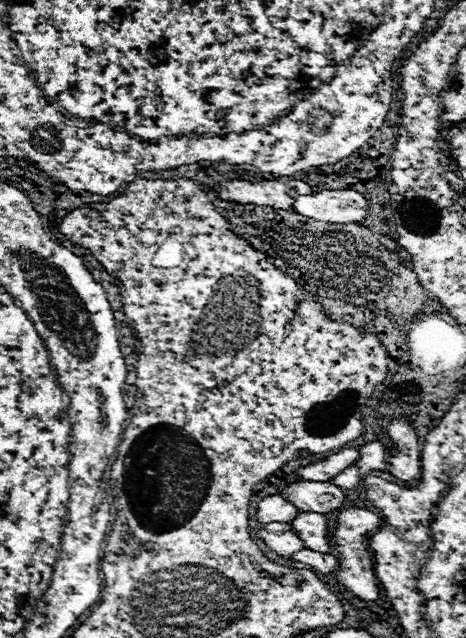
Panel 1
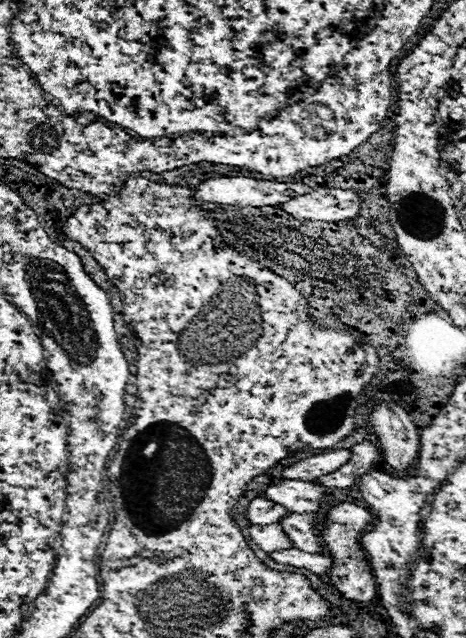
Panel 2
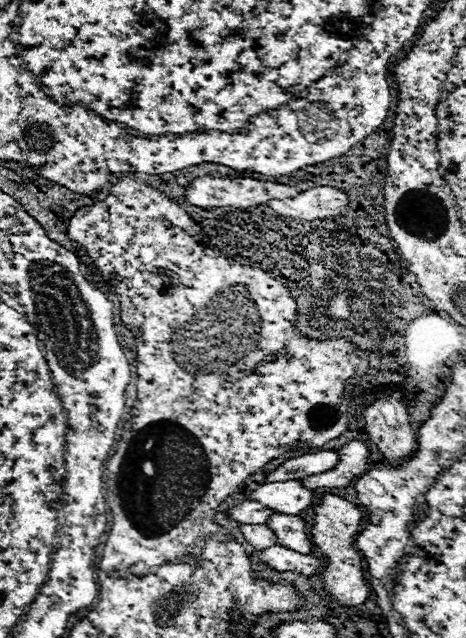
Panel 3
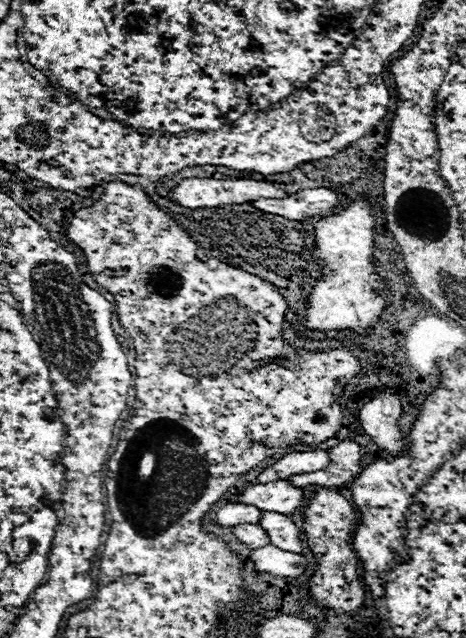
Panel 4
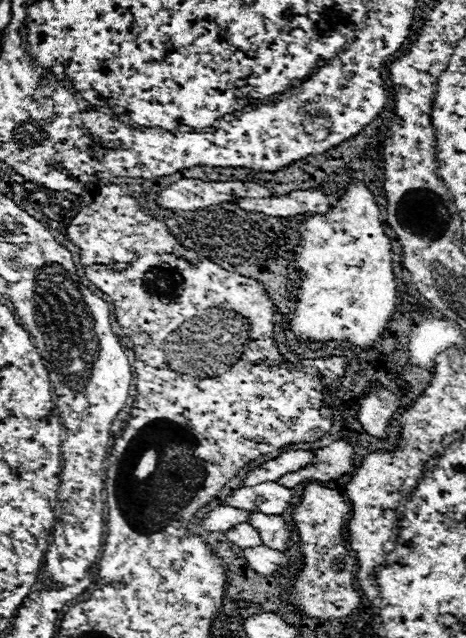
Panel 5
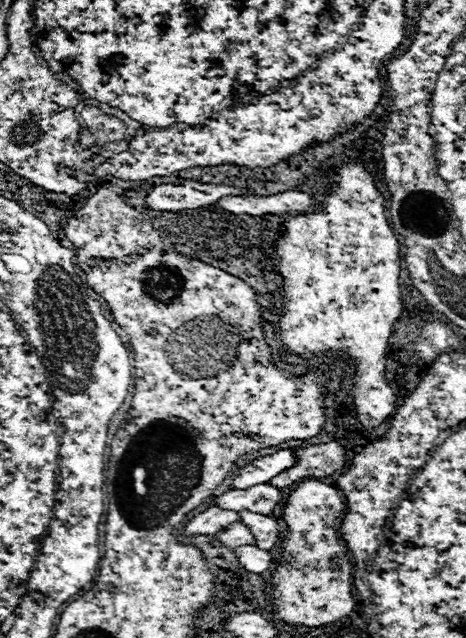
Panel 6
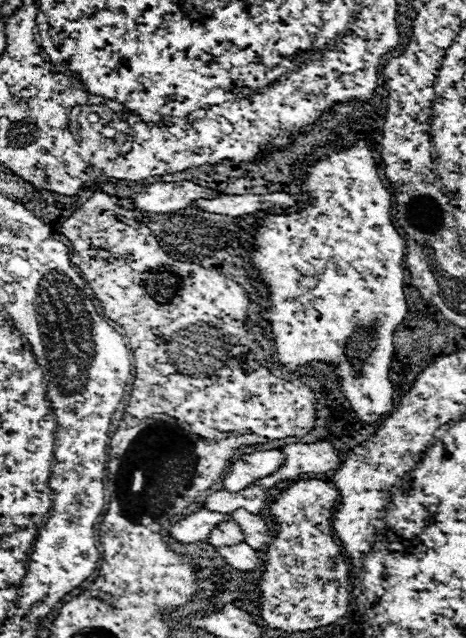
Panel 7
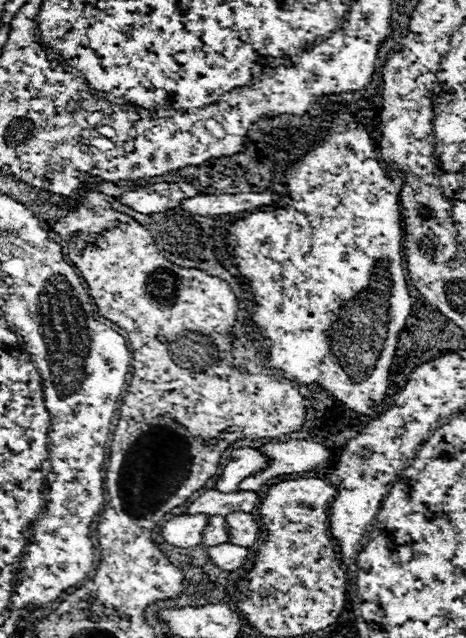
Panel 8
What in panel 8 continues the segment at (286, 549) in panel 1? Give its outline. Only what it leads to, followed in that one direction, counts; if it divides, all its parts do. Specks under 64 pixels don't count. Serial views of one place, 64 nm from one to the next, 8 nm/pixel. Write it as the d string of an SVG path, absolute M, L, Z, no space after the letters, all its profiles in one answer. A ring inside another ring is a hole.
M210 518L210 520L208 520L208 526L206 526L204 532L202 532L200 544L204 544L204 546L214 546L214 544L222 544L222 542L228 542L224 518Z

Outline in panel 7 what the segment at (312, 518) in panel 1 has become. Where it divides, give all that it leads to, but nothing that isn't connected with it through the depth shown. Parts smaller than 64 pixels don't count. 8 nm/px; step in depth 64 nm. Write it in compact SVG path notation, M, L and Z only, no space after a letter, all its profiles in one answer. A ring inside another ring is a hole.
M232 512L232 522L236 522L244 534L244 542L256 550L262 550L272 540L272 532L262 516L254 516L250 512Z

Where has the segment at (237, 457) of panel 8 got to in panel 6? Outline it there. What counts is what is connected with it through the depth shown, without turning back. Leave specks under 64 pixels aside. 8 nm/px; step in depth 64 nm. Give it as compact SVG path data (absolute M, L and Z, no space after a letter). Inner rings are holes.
M280 450L280 452L268 454L268 456L254 458L252 462L244 464L236 472L234 482L232 482L232 488L234 490L246 490L250 486L262 484L262 482L274 478L278 472L284 472L292 464L294 464L294 456L292 456L290 450Z

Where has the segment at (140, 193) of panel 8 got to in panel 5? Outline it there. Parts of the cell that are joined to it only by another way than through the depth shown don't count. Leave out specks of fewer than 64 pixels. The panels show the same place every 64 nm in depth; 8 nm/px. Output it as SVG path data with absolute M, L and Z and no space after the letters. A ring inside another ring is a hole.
M182 178L158 192L156 204L168 210L204 210L238 198L270 198L272 192L254 182L204 182Z

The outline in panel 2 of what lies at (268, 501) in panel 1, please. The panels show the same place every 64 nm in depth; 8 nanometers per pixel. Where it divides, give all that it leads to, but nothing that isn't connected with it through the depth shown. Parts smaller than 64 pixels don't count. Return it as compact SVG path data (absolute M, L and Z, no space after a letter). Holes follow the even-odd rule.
M254 498L244 512L244 518L250 524L274 524L278 522L282 516L286 516L288 512L282 512L282 508L278 508L278 504L270 504L268 500L262 498Z

